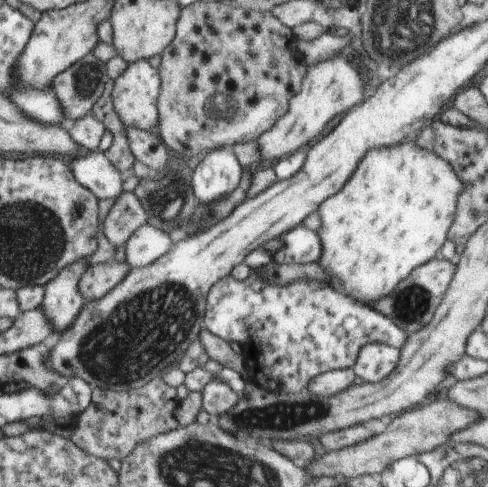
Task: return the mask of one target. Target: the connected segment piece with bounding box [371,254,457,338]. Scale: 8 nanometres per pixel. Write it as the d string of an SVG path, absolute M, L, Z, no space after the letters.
M438 254L434 259L416 267L394 291L382 299L375 300L371 307L393 320L396 325L404 329L404 332L407 332L409 338L422 327L426 327L434 318L435 312L442 304L452 280L454 280L456 271L456 266L452 264L451 260Z

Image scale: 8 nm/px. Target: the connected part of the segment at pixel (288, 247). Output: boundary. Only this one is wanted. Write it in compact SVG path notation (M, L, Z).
M300 225L279 236L281 246L272 257L280 264L308 264L319 260L323 253L320 235Z

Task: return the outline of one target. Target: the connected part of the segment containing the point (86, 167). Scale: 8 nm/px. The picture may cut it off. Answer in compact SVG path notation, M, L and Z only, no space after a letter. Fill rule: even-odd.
M90 151L87 156L80 156L68 163L75 179L82 183L86 188L91 189L100 200L104 198L118 198L122 194L122 180L118 169L108 160L108 157L101 151Z

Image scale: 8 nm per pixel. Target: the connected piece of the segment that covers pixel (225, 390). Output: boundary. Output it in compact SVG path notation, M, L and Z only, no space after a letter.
M220 379L210 381L202 390L203 409L212 416L212 419L218 419L221 414L227 413L240 397L228 383Z

